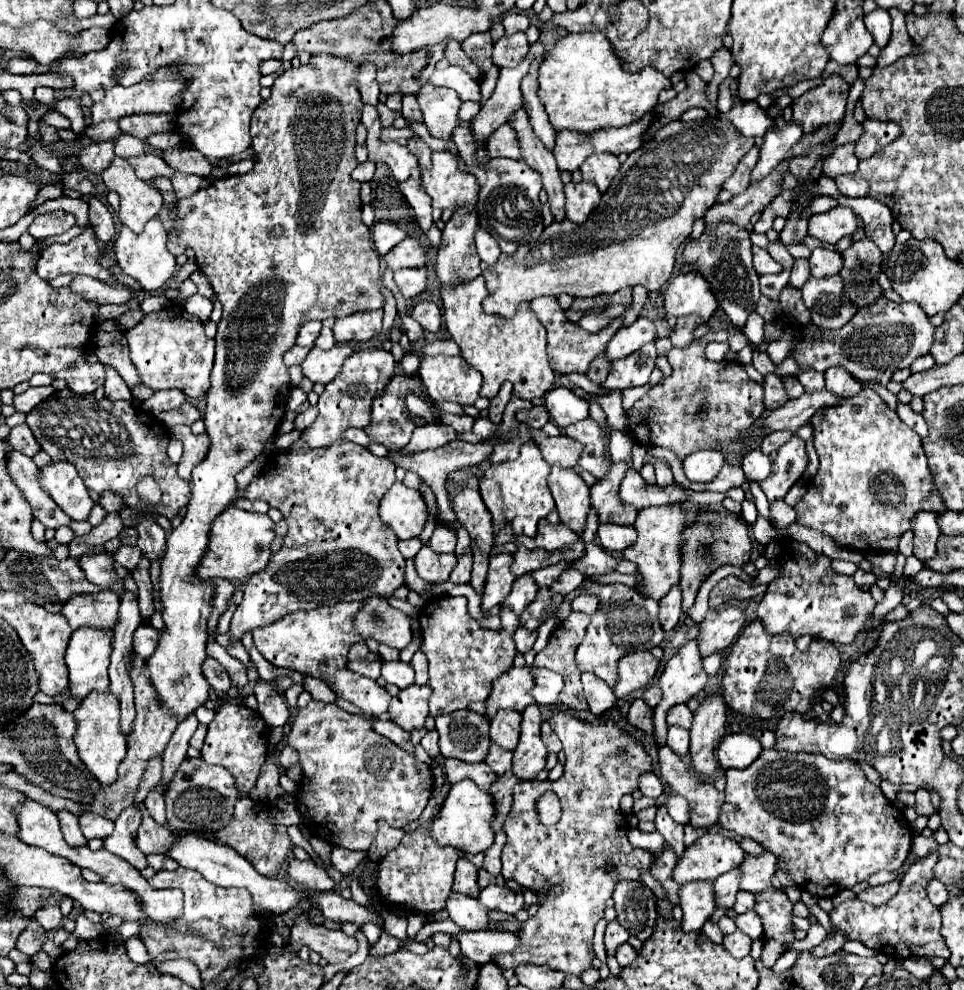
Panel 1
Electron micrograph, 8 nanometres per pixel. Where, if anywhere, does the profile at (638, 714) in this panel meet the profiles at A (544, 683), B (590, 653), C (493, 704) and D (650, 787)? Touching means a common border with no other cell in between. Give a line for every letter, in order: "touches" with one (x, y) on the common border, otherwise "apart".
A: apart
B: apart
C: apart
D: apart

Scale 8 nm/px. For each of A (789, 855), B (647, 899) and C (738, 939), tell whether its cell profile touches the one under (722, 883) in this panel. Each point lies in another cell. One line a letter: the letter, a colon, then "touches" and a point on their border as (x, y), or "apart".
A: apart
B: apart
C: apart

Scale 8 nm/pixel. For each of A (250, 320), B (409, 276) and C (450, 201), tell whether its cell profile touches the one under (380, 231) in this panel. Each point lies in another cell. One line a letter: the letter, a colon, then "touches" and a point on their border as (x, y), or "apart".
A: touches (373, 244)
B: apart
C: apart

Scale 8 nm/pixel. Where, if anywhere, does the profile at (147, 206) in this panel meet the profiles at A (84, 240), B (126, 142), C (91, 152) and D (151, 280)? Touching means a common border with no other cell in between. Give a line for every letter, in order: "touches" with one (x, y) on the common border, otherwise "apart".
A: apart
B: touches (121, 157)
C: touches (109, 165)
D: touches (143, 225)

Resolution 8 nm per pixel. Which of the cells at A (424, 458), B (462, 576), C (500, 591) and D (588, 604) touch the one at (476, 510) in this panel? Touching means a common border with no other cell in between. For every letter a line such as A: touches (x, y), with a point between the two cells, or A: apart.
A: touches (452, 508)
B: touches (472, 563)
C: touches (486, 576)
D: apart

